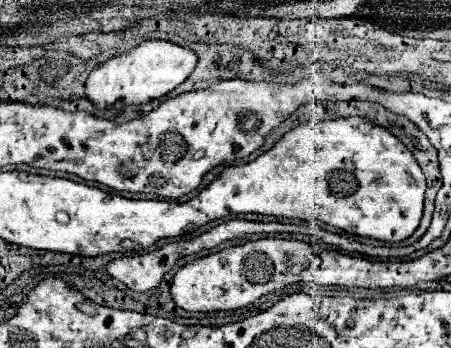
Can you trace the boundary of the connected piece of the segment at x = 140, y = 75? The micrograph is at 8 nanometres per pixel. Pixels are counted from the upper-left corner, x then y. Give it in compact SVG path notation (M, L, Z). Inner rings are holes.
M147 40L141 46L97 66L85 82L85 96L101 110L103 108L121 110L123 106L129 104L139 106L163 98L171 90L175 90L181 82L187 80L195 64L197 64L197 56L193 50L165 40Z

